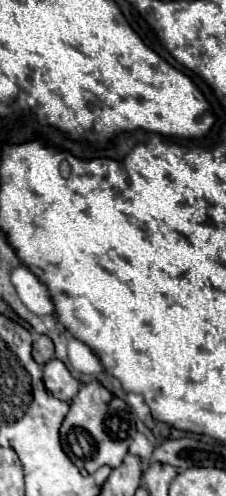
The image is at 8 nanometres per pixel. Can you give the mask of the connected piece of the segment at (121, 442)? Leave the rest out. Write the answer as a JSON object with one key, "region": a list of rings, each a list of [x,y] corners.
{"region":[[[99,381],[81,385],[79,393],[73,397],[67,417],[61,425],[61,447],[65,455],[83,471],[93,473],[101,465],[117,467],[123,463],[127,449],[135,437],[135,421],[125,401],[115,397]]]}

